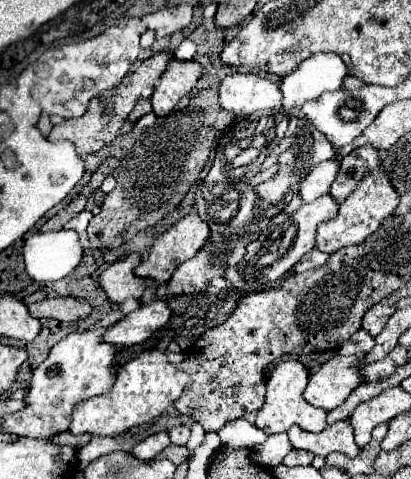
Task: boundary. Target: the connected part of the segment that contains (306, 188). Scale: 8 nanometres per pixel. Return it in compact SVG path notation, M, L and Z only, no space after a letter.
M335 159L315 165L309 171L307 179L301 183L301 191L299 191L301 201L303 203L311 203L313 199L319 199L321 195L327 195L331 183L335 181L337 171L339 171L339 163Z

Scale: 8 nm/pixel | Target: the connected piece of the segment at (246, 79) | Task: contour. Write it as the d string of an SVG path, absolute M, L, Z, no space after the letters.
M255 73L227 75L219 85L219 103L225 111L243 119L259 109L281 107L281 89L269 77Z

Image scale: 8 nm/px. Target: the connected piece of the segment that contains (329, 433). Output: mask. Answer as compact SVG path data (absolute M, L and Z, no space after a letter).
M337 421L333 425L327 425L321 433L307 433L301 427L293 425L287 433L295 449L305 449L319 457L327 457L333 451L355 457L361 451L353 441L353 427L349 421Z

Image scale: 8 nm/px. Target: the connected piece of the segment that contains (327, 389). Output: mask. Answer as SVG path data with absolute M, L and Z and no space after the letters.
M357 354L335 355L327 363L323 363L321 369L309 377L305 401L325 411L339 407L349 397L349 393L361 385L359 369L353 367L359 359L360 355Z

